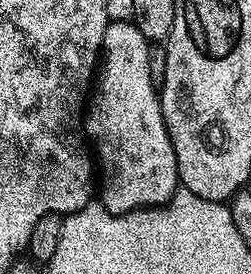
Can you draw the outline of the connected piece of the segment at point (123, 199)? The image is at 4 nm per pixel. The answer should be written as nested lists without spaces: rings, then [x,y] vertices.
[[[113,21],[101,42],[103,62],[95,91],[101,94],[103,102],[117,108],[95,112],[93,120],[90,123],[88,120],[87,131],[99,160],[100,174],[101,171],[105,174],[105,180],[99,183],[99,199],[113,215],[160,207],[169,202],[179,187],[175,149],[165,126],[166,112],[161,109],[158,88],[153,88],[155,80],[149,64],[151,43],[145,38],[146,32],[140,31],[136,23]]]

